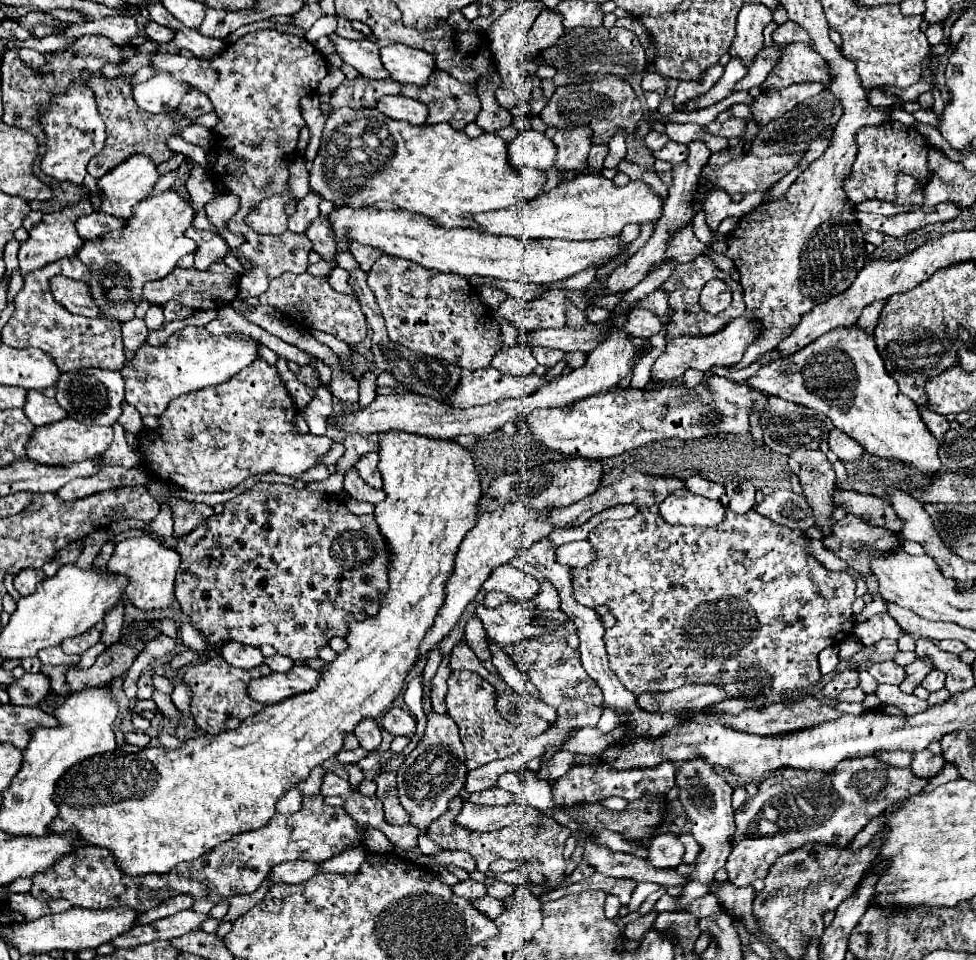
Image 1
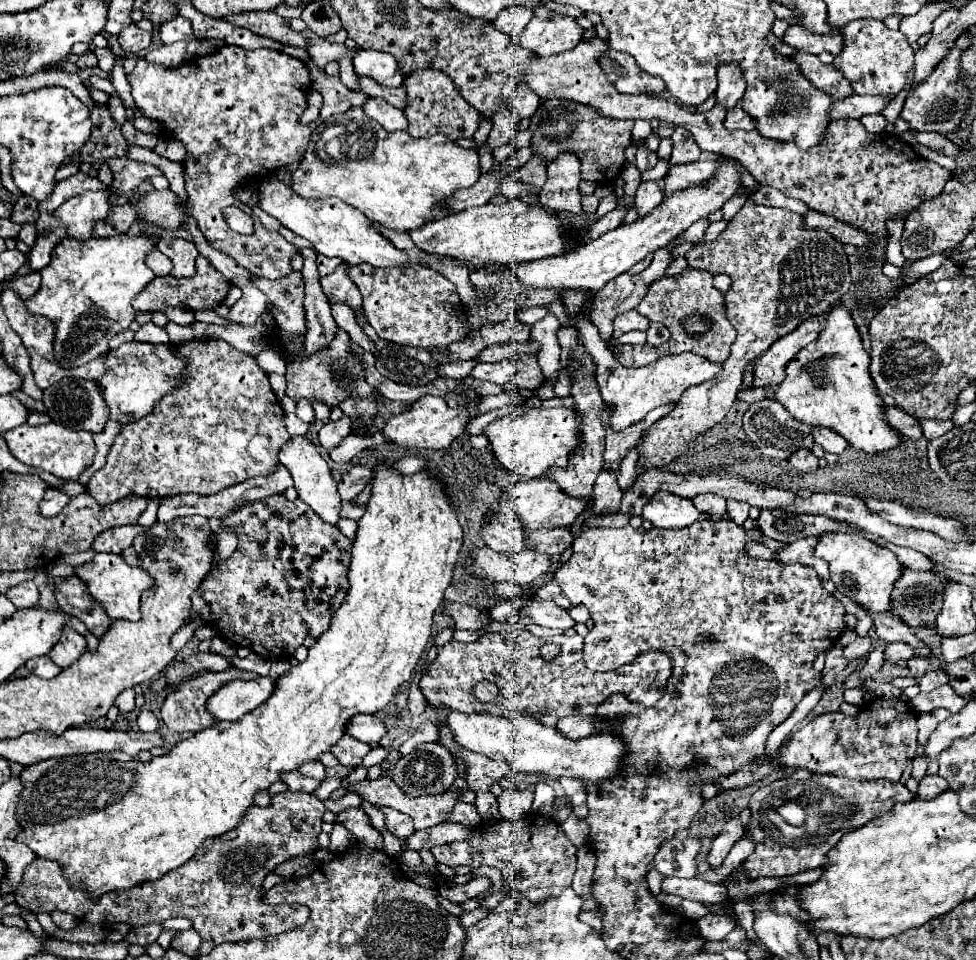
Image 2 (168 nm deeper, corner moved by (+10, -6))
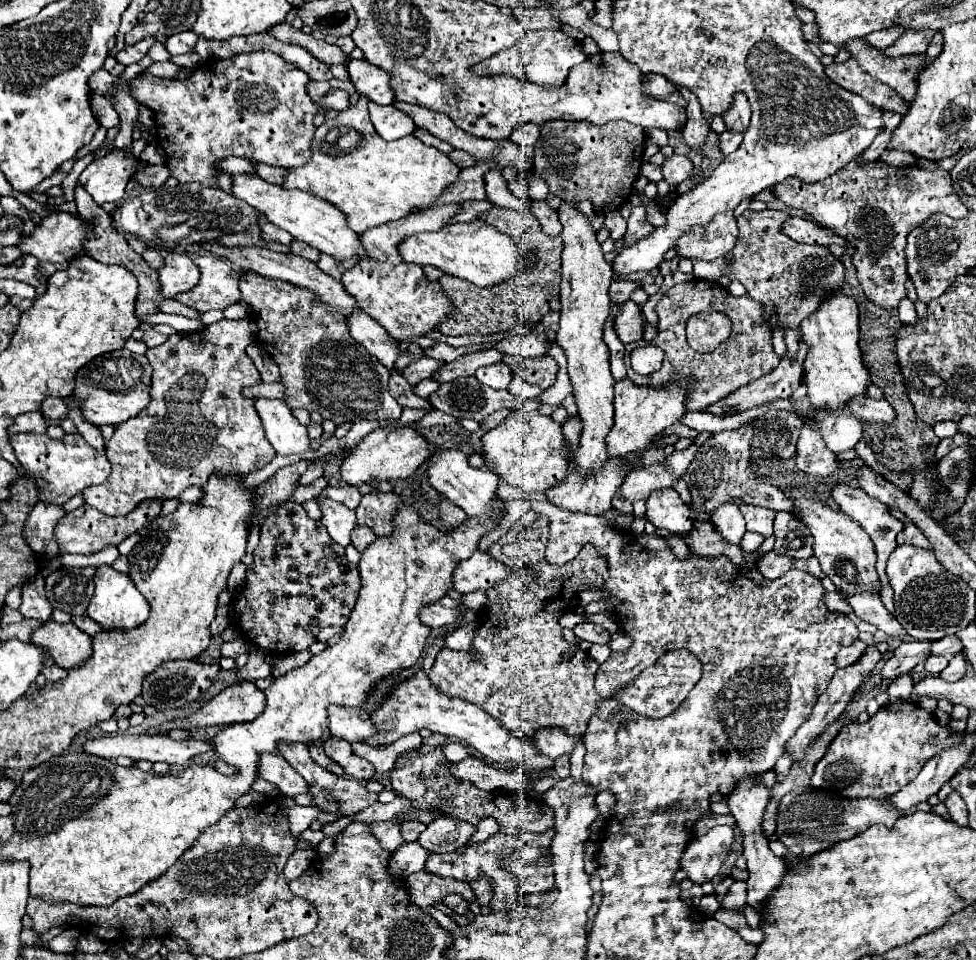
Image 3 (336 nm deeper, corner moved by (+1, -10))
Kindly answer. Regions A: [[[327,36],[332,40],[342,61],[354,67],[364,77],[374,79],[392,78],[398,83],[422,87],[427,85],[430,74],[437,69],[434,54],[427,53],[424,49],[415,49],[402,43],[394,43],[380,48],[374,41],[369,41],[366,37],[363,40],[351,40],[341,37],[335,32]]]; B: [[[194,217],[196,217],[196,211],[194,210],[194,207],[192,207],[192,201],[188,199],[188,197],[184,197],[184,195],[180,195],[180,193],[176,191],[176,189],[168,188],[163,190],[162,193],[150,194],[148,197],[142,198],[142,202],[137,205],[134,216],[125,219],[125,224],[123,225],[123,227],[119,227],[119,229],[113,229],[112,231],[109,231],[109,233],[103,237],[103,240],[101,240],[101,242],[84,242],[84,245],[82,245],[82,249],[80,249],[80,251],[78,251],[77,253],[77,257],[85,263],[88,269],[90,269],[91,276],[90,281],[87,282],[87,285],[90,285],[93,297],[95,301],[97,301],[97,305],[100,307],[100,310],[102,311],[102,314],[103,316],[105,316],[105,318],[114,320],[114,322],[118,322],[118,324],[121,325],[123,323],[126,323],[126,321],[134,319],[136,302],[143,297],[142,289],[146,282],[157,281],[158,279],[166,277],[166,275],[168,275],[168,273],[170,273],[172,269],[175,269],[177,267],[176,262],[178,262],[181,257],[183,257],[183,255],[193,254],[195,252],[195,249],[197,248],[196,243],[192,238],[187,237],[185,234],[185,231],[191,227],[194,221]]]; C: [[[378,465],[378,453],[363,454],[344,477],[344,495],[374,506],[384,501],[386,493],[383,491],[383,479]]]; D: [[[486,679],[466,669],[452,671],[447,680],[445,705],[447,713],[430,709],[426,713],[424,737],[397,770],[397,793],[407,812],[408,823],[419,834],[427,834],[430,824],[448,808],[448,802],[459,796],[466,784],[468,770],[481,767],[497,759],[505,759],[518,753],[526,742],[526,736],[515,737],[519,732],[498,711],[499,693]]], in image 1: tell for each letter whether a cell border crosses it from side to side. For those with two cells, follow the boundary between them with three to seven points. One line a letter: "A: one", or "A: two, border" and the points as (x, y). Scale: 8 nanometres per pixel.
A: two, border (380, 48), (379, 59), (391, 77)
B: one
C: two, border (355, 466), (357, 473), (364, 480), (374, 488), (382, 490)
D: two, border (446, 714), (455, 722), (458, 736), (463, 746), (464, 763), (469, 769)

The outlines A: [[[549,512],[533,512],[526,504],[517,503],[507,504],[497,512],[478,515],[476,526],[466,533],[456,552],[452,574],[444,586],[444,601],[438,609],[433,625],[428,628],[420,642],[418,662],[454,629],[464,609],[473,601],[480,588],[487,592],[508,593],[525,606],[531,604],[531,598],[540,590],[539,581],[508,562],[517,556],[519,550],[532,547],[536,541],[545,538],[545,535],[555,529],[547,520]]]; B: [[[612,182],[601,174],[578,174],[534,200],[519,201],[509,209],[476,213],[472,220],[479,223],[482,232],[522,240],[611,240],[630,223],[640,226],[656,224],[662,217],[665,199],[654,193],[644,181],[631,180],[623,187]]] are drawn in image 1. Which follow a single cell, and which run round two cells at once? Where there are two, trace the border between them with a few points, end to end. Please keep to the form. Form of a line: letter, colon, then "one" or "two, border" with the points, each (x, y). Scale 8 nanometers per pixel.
A: two, border (507, 563), (500, 564), (483, 581), (482, 587)
B: one

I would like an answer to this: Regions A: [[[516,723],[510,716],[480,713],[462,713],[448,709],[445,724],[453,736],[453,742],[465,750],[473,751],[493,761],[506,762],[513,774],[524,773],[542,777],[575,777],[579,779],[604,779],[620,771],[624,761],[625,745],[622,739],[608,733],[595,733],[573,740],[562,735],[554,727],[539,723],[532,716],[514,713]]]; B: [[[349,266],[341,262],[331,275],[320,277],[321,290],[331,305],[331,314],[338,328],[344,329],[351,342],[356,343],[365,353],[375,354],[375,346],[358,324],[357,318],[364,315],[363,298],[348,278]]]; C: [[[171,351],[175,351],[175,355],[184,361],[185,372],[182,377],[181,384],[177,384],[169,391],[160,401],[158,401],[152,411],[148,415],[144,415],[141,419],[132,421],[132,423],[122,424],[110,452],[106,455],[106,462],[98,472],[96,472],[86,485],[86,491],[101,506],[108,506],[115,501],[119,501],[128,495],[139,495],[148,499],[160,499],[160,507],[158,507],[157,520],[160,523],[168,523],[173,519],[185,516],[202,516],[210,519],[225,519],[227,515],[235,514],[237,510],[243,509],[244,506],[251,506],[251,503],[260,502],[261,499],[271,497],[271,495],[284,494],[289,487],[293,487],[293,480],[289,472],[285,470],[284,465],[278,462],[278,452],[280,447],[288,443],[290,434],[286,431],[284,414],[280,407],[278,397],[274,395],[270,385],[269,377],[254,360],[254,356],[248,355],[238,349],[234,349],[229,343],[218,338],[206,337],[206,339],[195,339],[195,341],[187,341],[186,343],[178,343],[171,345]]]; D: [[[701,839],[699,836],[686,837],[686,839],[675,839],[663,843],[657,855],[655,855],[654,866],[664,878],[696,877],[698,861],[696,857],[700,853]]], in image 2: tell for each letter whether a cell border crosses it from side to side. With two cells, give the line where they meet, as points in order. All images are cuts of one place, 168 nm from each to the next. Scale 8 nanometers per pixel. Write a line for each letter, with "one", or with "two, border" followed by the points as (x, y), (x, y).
A: one
B: two, border (331, 306), (344, 304), (357, 317)
C: two, border (278, 462), (268, 474), (246, 478), (225, 486), (212, 494), (183, 492), (159, 498)
D: one

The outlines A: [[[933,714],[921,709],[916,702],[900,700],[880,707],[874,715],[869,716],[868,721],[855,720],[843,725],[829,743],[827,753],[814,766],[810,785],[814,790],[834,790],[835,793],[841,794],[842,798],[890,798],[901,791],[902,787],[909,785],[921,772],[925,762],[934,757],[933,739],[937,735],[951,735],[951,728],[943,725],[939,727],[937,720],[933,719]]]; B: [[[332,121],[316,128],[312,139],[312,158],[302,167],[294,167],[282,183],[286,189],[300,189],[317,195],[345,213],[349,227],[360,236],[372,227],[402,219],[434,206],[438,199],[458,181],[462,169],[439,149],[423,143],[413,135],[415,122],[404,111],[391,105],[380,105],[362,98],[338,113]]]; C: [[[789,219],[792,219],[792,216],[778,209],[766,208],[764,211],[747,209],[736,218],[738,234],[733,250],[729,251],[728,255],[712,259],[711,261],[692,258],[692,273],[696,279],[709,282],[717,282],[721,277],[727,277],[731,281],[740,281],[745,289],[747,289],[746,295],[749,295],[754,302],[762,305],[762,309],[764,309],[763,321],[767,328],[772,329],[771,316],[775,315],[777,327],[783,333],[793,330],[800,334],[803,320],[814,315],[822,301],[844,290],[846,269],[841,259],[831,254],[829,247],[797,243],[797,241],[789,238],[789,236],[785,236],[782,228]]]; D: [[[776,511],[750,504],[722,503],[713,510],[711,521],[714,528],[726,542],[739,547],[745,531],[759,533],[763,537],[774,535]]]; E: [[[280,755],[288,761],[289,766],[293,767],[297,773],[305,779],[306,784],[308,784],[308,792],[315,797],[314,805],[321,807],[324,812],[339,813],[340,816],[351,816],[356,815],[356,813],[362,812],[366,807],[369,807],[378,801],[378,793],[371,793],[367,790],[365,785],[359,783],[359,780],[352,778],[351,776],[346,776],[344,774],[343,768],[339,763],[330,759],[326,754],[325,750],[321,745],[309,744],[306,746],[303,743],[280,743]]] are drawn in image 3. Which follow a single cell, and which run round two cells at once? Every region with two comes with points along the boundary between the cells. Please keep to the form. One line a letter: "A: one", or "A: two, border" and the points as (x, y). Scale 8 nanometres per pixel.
A: one
B: two, border (370, 102), (367, 105), (370, 122), (374, 130), (383, 138), (393, 140), (412, 134)
C: one
D: two, border (739, 506), (741, 516), (745, 521), (746, 530)
E: two, border (308, 746), (309, 755), (317, 763), (338, 775), (344, 775)

